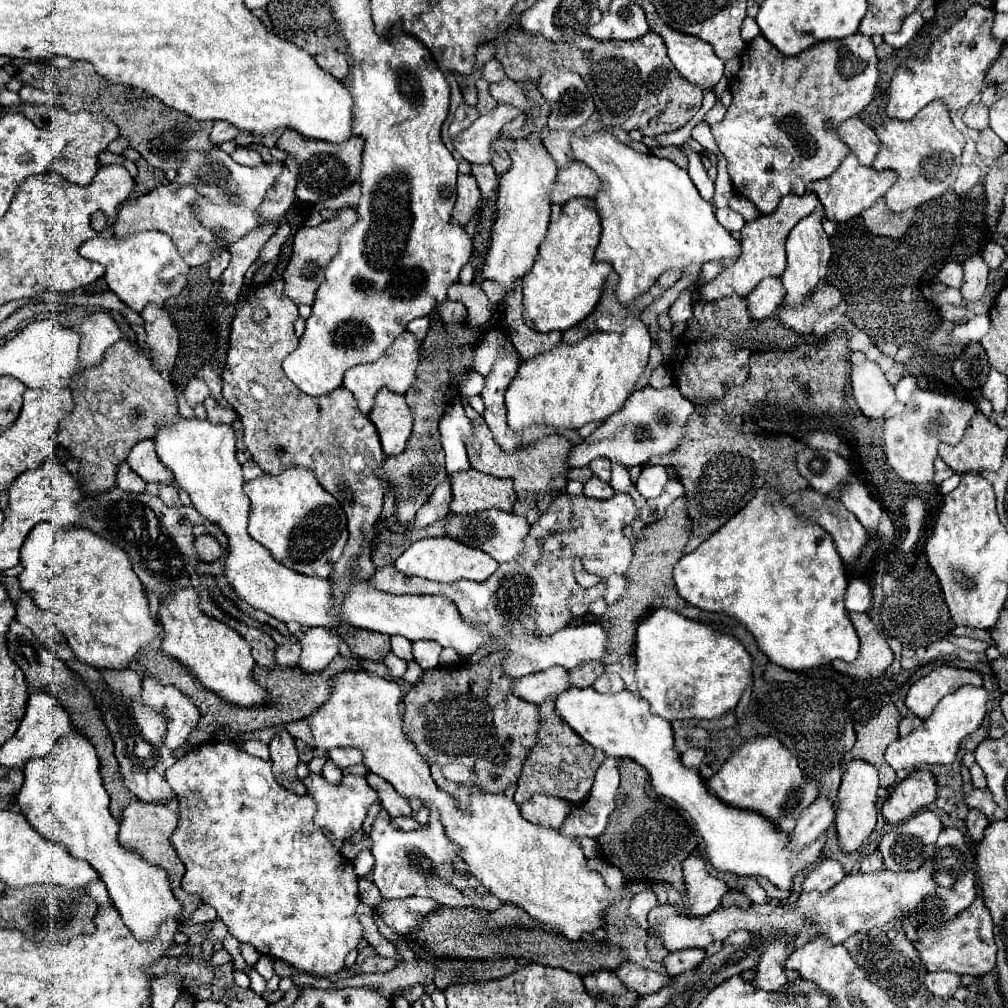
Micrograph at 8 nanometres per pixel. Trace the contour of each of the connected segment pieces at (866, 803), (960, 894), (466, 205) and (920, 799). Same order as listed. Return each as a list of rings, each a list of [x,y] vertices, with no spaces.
[[[850,760],[844,764],[842,782],[838,788],[838,804],[836,804],[836,832],[840,838],[840,848],[844,852],[858,850],[870,832],[876,826],[876,790],[878,790],[878,772],[872,764],[864,760]]]
[[[944,828],[940,832],[936,852],[928,858],[916,872],[872,872],[872,874],[848,874],[828,892],[802,892],[800,898],[792,904],[752,904],[748,910],[738,906],[716,908],[708,916],[686,916],[674,904],[660,904],[648,914],[650,932],[658,934],[668,952],[686,950],[686,948],[706,948],[712,940],[724,940],[732,932],[746,928],[754,932],[760,940],[760,964],[756,968],[754,988],[770,992],[787,993],[793,996],[797,992],[788,985],[799,978],[796,971],[786,969],[784,962],[798,946],[812,940],[820,932],[832,930],[832,920],[844,922],[844,942],[856,932],[868,932],[876,926],[884,926],[892,920],[910,918],[918,928],[936,928],[950,918],[966,910],[976,898],[976,876],[974,876],[974,850],[968,838],[956,828]]]
[[[472,174],[458,176],[458,196],[456,196],[456,206],[452,212],[452,224],[466,226],[472,216],[476,214],[480,204],[480,188],[476,184],[476,178]]]
[[[914,770],[904,778],[882,804],[882,816],[888,824],[900,824],[912,814],[924,810],[936,800],[936,782],[932,772]]]

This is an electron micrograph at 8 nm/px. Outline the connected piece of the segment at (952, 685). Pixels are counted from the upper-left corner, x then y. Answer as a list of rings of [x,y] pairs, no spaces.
[[[938,666],[928,676],[914,682],[906,694],[906,706],[910,712],[926,720],[934,706],[950,692],[964,684],[982,686],[982,674],[976,670],[962,670],[952,666]]]

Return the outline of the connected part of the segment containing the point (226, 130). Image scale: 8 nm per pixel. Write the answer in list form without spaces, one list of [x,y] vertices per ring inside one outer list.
[[[216,120],[214,122],[214,128],[212,128],[212,134],[210,134],[210,140],[214,144],[222,144],[226,140],[232,140],[240,134],[240,130],[228,122],[222,122],[222,120]]]

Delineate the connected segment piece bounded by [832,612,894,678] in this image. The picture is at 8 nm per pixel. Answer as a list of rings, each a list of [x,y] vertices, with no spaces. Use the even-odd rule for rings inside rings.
[[[850,612],[850,620],[860,636],[860,654],[852,664],[846,662],[832,662],[834,668],[846,676],[854,678],[878,678],[886,672],[886,668],[892,664],[894,654],[888,646],[888,642],[878,634],[874,622],[868,618],[868,614]]]

